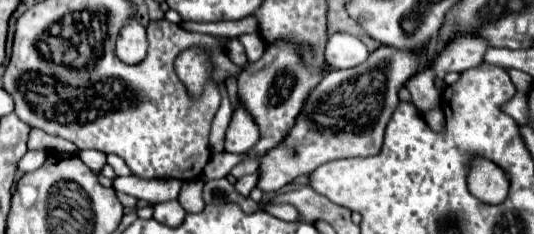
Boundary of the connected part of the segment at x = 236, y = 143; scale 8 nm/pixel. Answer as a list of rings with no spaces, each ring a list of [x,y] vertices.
[[[237,98],[237,106],[227,126],[225,150],[233,154],[245,154],[255,146],[257,140],[259,140],[259,126],[255,124],[253,116],[245,110],[241,100]]]

